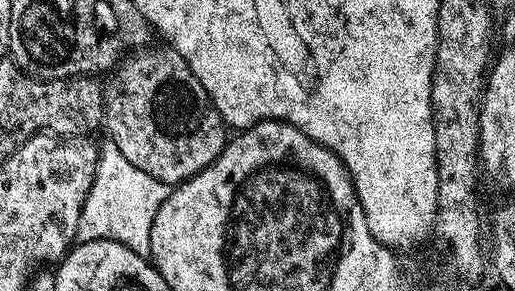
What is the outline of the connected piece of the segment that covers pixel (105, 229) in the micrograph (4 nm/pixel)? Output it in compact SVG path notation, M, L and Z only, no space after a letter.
M114 142L100 147L97 152L95 181L83 203L78 224L74 225L73 236L76 241L112 240L129 246L137 254L150 257L151 231L153 218L157 218L157 210L161 210L161 202L165 202L169 188L157 178L145 174L145 170L137 170L121 150L117 150Z

